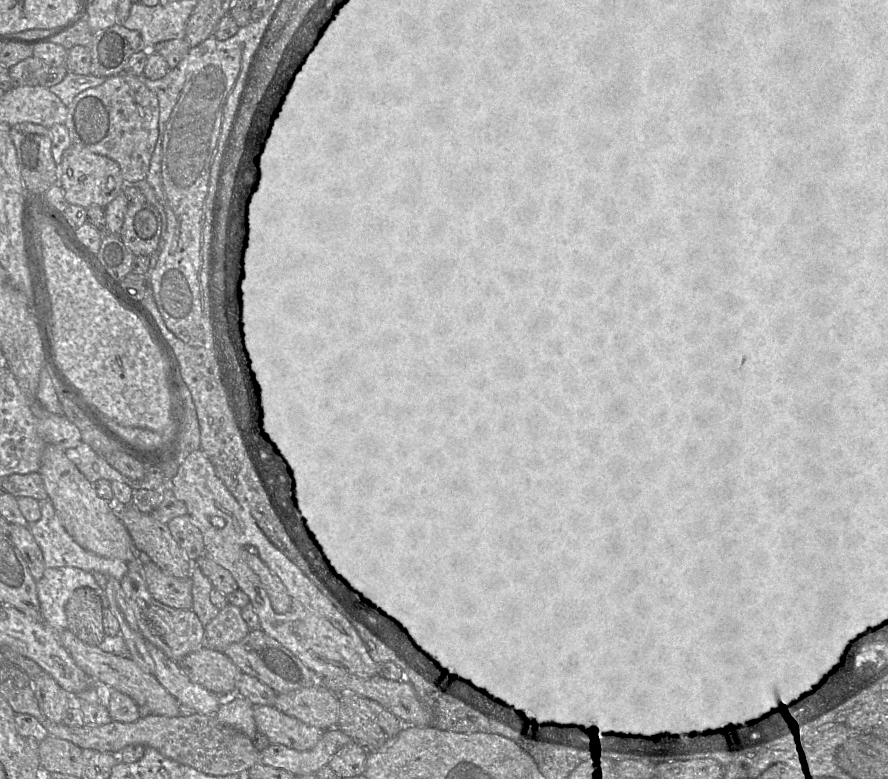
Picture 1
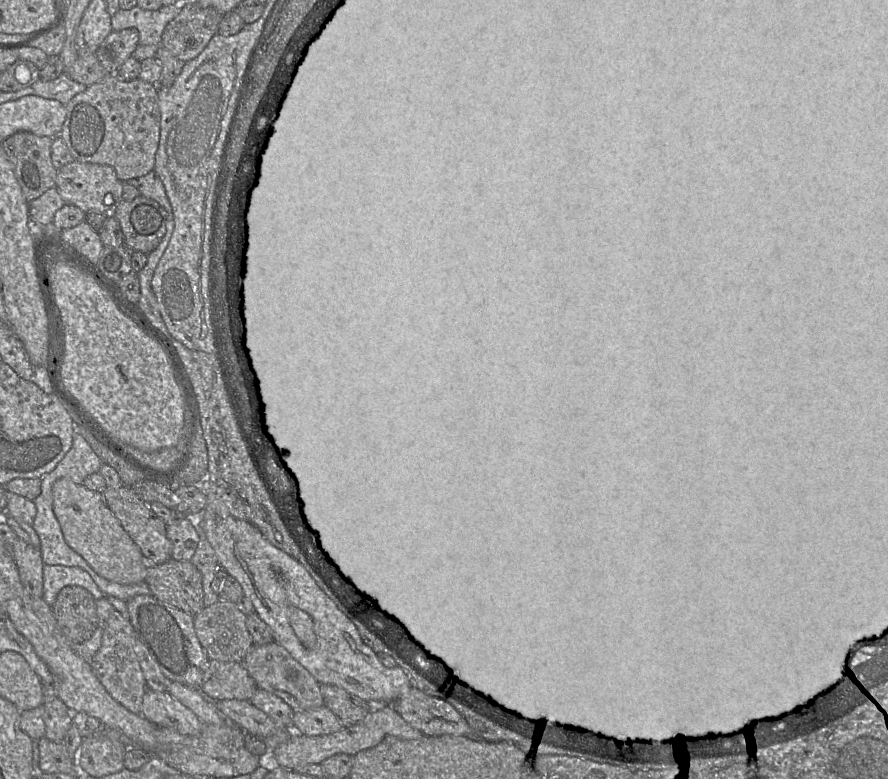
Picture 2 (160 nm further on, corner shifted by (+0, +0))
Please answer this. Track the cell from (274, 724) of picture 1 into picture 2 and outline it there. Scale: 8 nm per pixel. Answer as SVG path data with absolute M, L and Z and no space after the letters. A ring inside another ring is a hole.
M220 700L216 704L237 726L261 738L273 736L282 729L291 729L281 727L269 715L247 700Z

